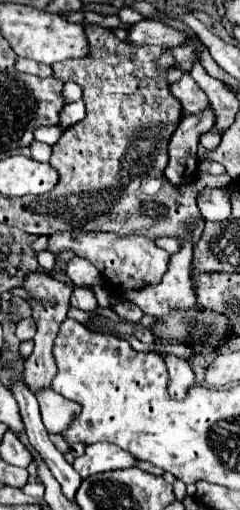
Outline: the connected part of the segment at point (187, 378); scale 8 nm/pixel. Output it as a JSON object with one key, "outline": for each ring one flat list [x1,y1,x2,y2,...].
{"outline":[[161,353,165,365,167,365,167,371,169,371,169,377,171,377,171,385,169,385,169,393,175,397,175,399,181,399,187,395,187,389,189,385,195,383,195,375,189,367,189,363,185,359,179,359,175,355,165,355]]}

